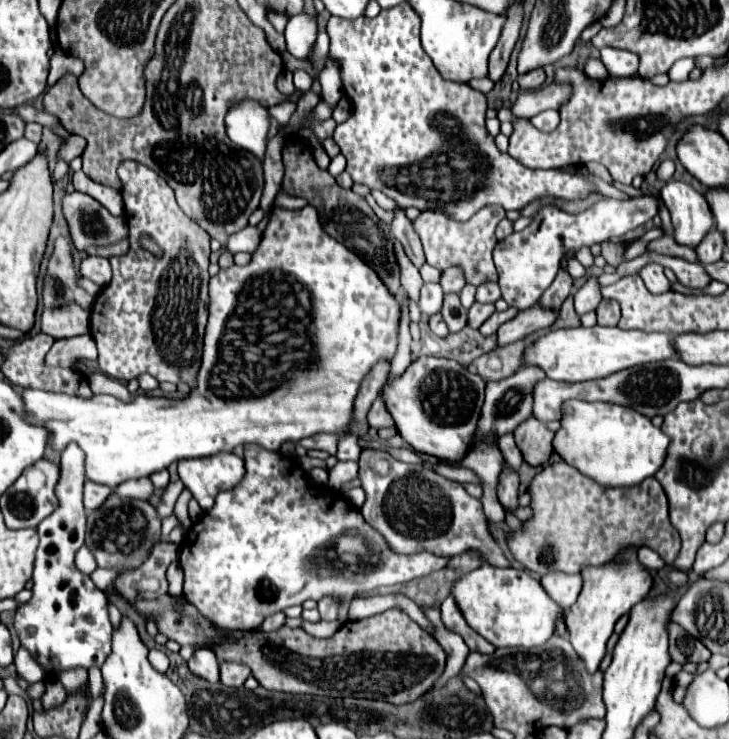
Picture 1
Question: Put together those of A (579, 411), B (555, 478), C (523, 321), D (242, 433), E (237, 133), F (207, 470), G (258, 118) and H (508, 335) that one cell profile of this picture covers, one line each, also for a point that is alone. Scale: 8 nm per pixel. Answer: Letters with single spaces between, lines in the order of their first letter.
A
B
C H
D
E G
F

